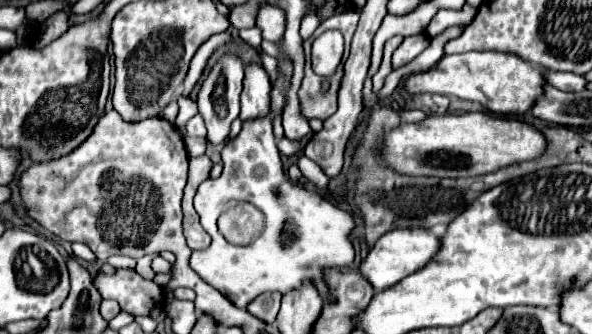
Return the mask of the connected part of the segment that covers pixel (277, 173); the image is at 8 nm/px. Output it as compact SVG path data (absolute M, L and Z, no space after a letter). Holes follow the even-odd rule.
M277 58L277 80L271 86L271 110L265 118L243 122L243 130L237 138L227 140L221 150L223 174L215 180L205 180L195 194L195 210L201 216L201 226L211 234L213 242L205 250L191 254L189 266L237 308L245 308L261 292L289 292L299 288L305 278L313 280L327 300L327 286L323 282L321 268L351 268L355 250L347 240L355 228L351 214L335 208L313 190L305 190L293 184L283 174L277 142L273 136L273 118L285 108L289 90L289 62ZM231 202L251 202L265 214L265 228L249 246L233 246L223 242L217 230L217 218Z

